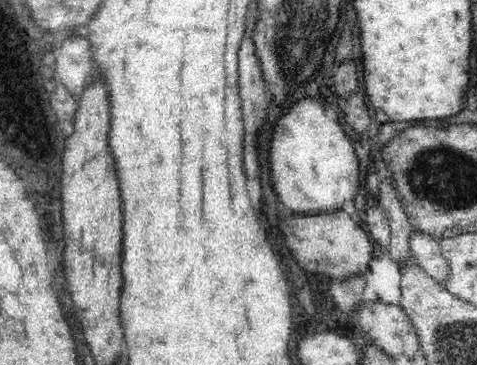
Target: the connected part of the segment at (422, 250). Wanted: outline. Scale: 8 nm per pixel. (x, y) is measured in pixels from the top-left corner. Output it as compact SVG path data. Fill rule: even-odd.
M412 228L409 235L411 257L430 277L443 285L447 278L449 263L443 256L439 242L414 231Z

